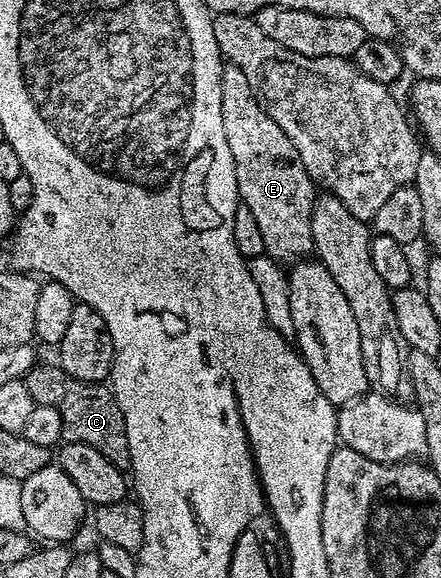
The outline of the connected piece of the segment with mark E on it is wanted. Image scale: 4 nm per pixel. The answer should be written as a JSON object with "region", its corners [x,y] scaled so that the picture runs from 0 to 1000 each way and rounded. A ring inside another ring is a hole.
{"region":[[[512,109],[503,119],[499,147],[499,189],[508,202],[508,237],[517,237],[517,258],[526,258],[526,279],[535,285],[535,320],[546,356],[571,362],[571,375],[580,375],[580,389],[590,389],[590,410],[599,410],[603,439],[624,452],[658,448],[685,452],[712,434],[707,417],[707,362],[717,343],[717,318],[680,279],[680,265],[671,265],[671,251],[653,244],[653,230],[608,202],[608,196],[590,182],[576,164],[571,147],[562,147],[562,133],[535,112]]]}

